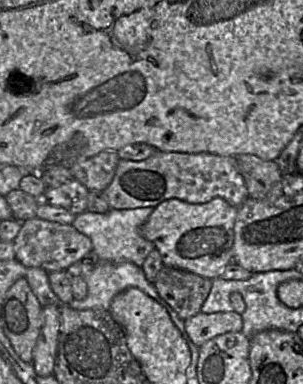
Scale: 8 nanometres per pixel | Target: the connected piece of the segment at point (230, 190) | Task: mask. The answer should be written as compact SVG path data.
M160 151L140 161L119 159L113 180L103 192L110 208L116 210L155 208L169 199L203 204L222 198L230 205L240 207L248 197L234 156Z

